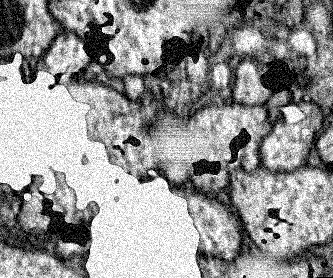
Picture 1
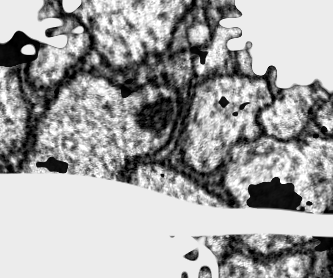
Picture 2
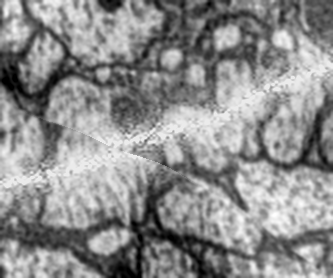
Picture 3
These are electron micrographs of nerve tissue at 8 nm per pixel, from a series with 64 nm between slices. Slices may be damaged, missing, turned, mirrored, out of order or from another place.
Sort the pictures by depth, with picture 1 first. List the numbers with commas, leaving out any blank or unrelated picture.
1, 3, 2

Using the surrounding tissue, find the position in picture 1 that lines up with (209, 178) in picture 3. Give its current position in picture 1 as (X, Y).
(208, 194)

